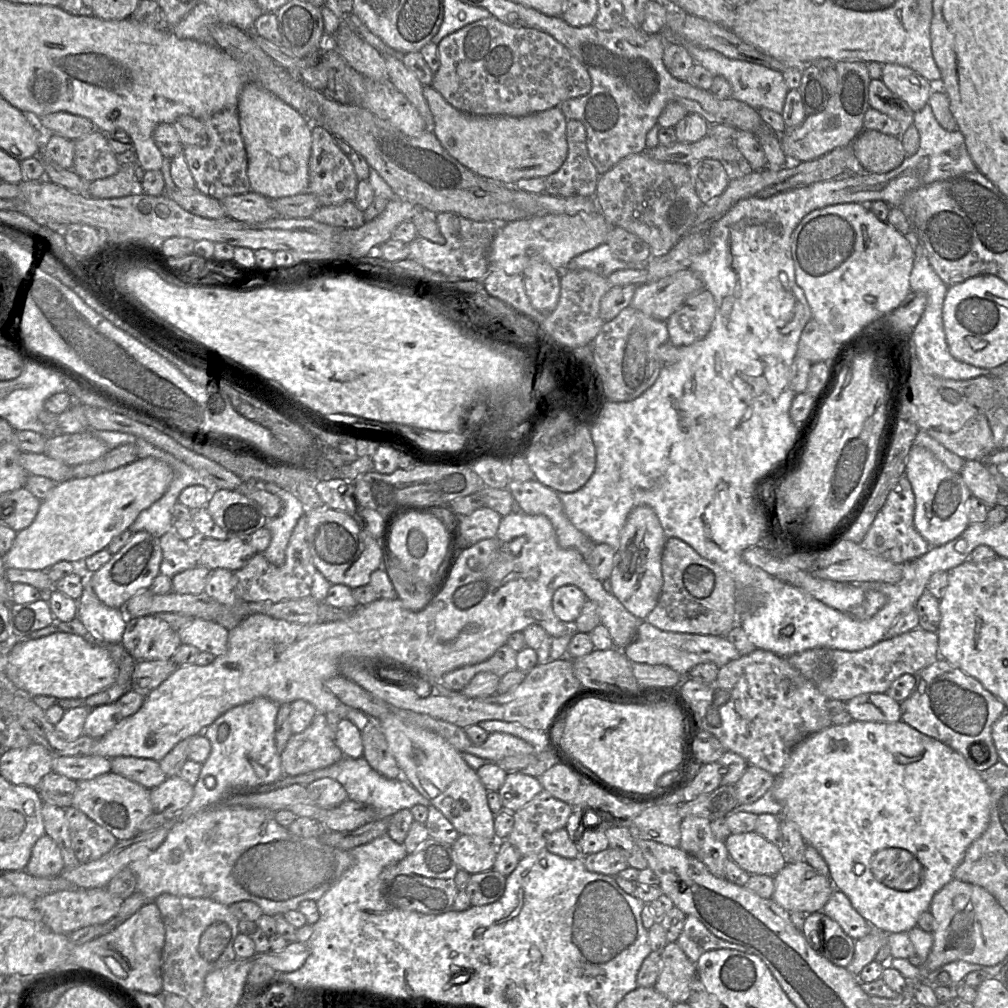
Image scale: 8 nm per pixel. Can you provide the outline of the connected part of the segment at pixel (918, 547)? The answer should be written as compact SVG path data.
M906 475L889 492L886 501L877 513L865 537L859 543L871 553L894 563L905 563L925 554L931 545L914 526L915 495Z

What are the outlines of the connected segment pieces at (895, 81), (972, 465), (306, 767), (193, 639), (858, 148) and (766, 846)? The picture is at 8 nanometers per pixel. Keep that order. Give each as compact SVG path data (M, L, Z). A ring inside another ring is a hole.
M885 63L881 79L914 112L921 110L931 96L930 81L907 66Z
M966 460L960 474L973 496L980 498L989 508L996 506L1000 487L983 461Z
M318 713L301 733L292 734L280 752L283 775L297 776L331 766L344 757L330 737L326 717Z
M195 618L177 630L182 644L195 646L213 656L226 653L228 631L214 620Z
M863 130L851 143L855 157L868 173L881 174L901 165L906 152L900 137Z
M755 831L730 834L724 842L729 858L750 875L775 876L787 864L782 849Z

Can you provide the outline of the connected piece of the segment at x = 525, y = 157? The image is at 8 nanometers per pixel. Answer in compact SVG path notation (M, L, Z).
M423 87L434 119L433 133L448 153L475 174L514 186L520 179L546 178L567 158L567 119L560 107L526 116L473 115L462 112L435 90Z

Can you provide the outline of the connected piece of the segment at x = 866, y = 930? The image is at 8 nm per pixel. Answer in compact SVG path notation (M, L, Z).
M834 890L821 911L836 921L854 940L863 938L874 930L874 927L856 911L849 898L840 890Z

